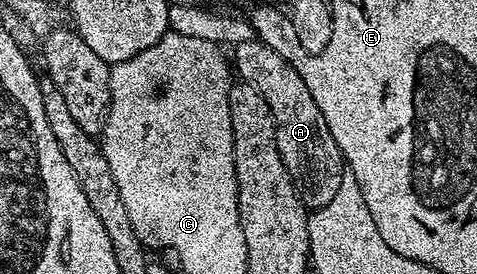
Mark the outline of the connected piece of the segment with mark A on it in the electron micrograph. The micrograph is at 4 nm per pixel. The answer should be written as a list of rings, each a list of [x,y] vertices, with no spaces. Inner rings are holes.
[[[261,40],[234,46],[233,53],[234,72],[242,80],[256,85],[261,95],[265,95],[269,111],[273,111],[277,151],[281,151],[281,159],[289,171],[299,198],[308,210],[325,207],[332,202],[333,195],[337,195],[337,187],[341,187],[345,162],[343,153],[329,131],[329,123],[325,123],[325,115],[321,115],[321,107],[313,103],[313,95],[309,95],[309,87],[305,87],[305,79],[297,75],[297,71],[281,55],[277,55]]]

